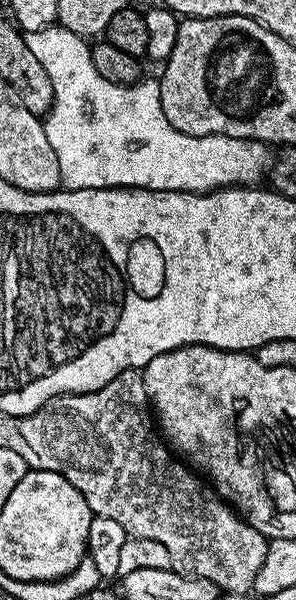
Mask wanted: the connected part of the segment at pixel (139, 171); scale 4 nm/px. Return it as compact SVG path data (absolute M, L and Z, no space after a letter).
M52 25L40 31L26 32L23 40L25 45L29 45L29 50L33 53L33 57L37 57L37 61L41 61L41 65L45 69L45 73L49 73L49 81L53 85L55 101L51 104L50 111L47 112L43 119L43 128L45 129L45 137L49 137L49 145L53 145L53 153L57 153L57 165L61 165L61 177L63 178L62 186L66 190L80 191L90 187L117 187L120 189L142 189L147 193L152 191L194 191L202 193L205 191L217 191L220 187L249 187L264 182L273 162L272 152L267 152L270 151L268 144L259 143L256 139L238 139L237 137L225 137L224 135L193 137L173 129L163 115L162 109L159 108L158 78L152 77L152 79L148 79L147 77L131 86L114 84L112 81L105 80L94 68L93 57L91 56L92 44L84 36L69 33L69 29L58 25Z

